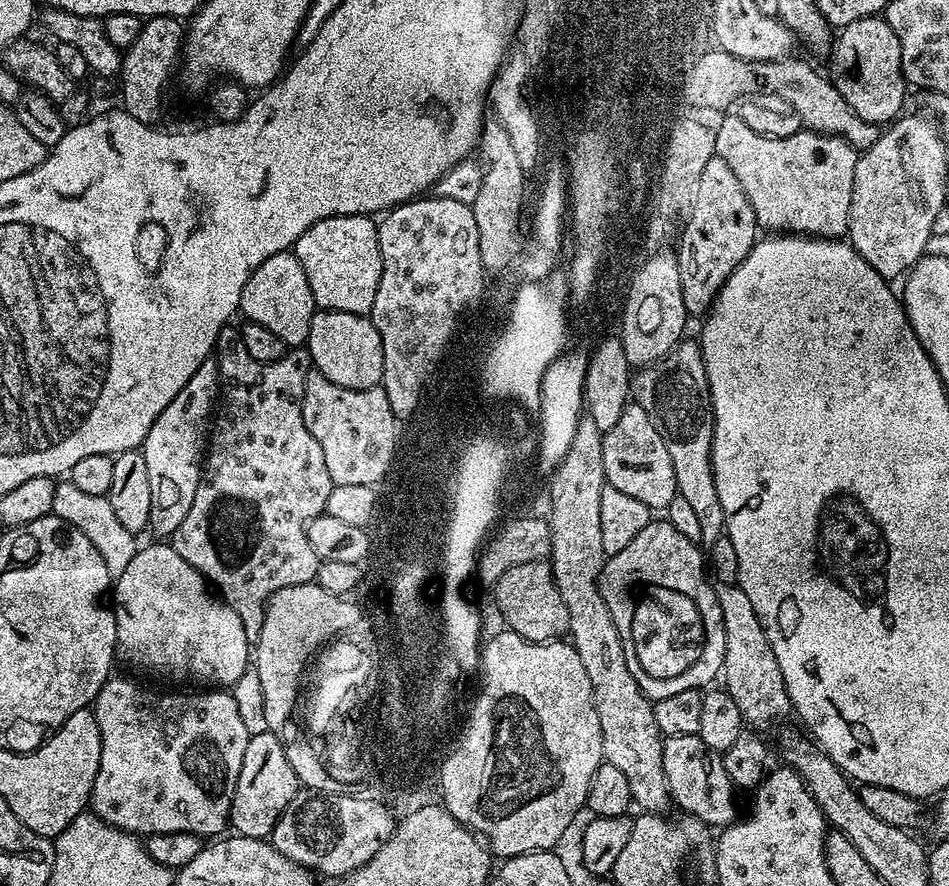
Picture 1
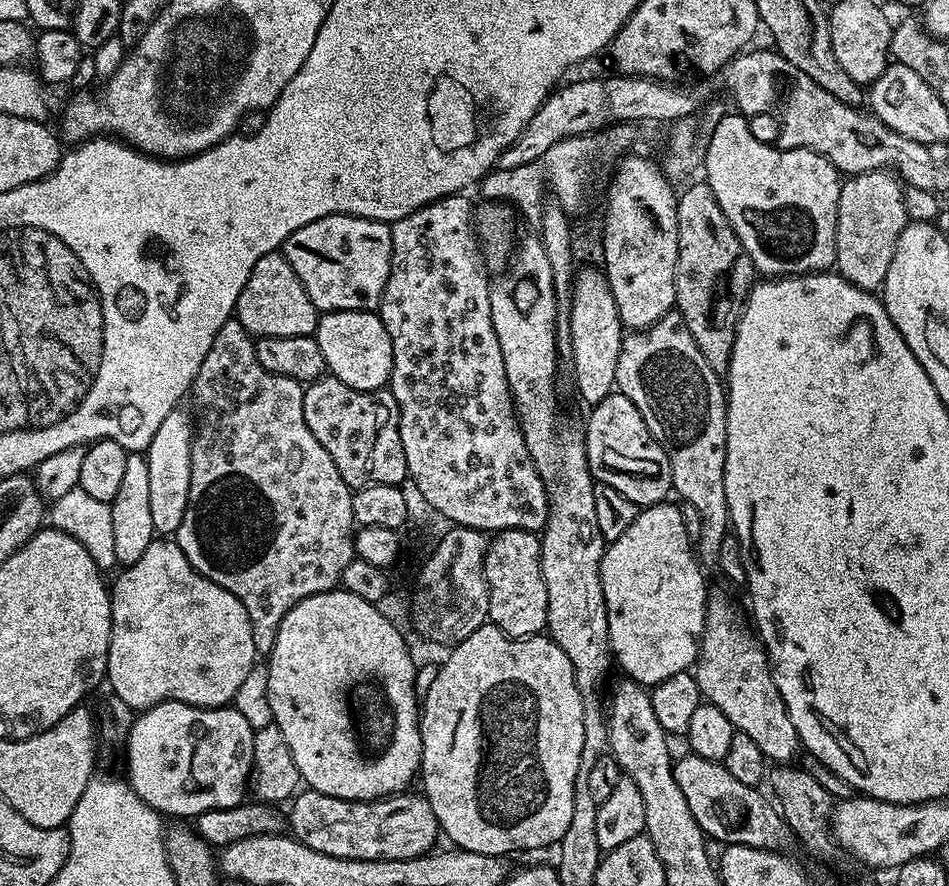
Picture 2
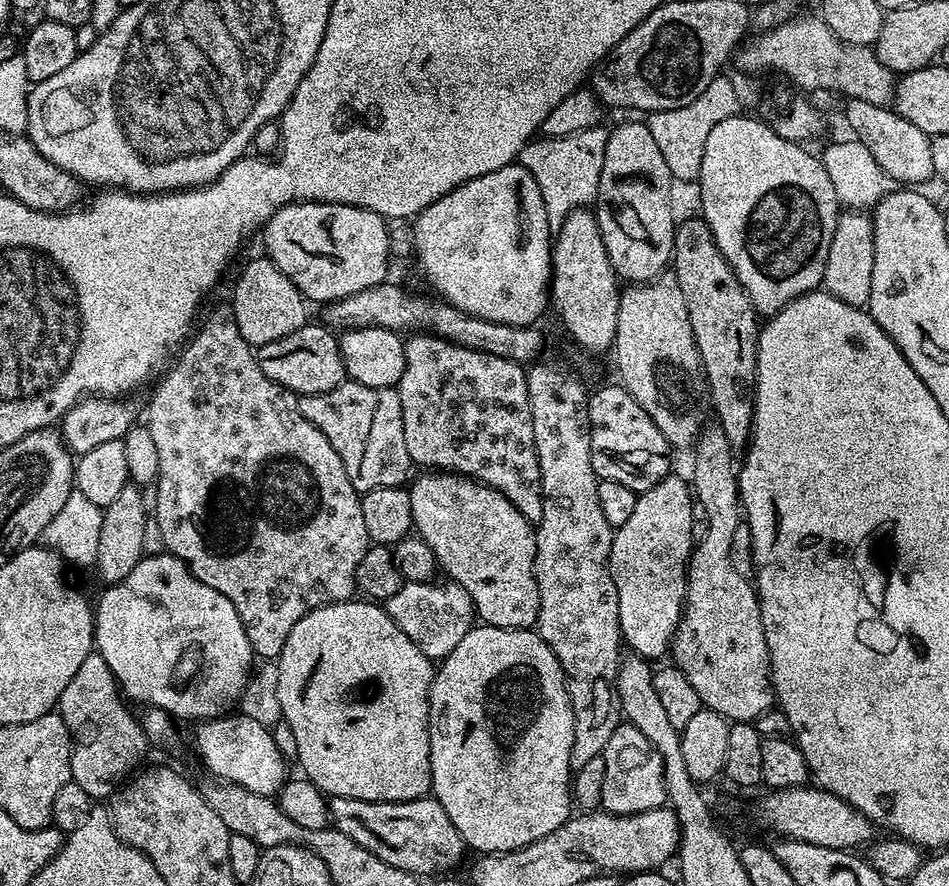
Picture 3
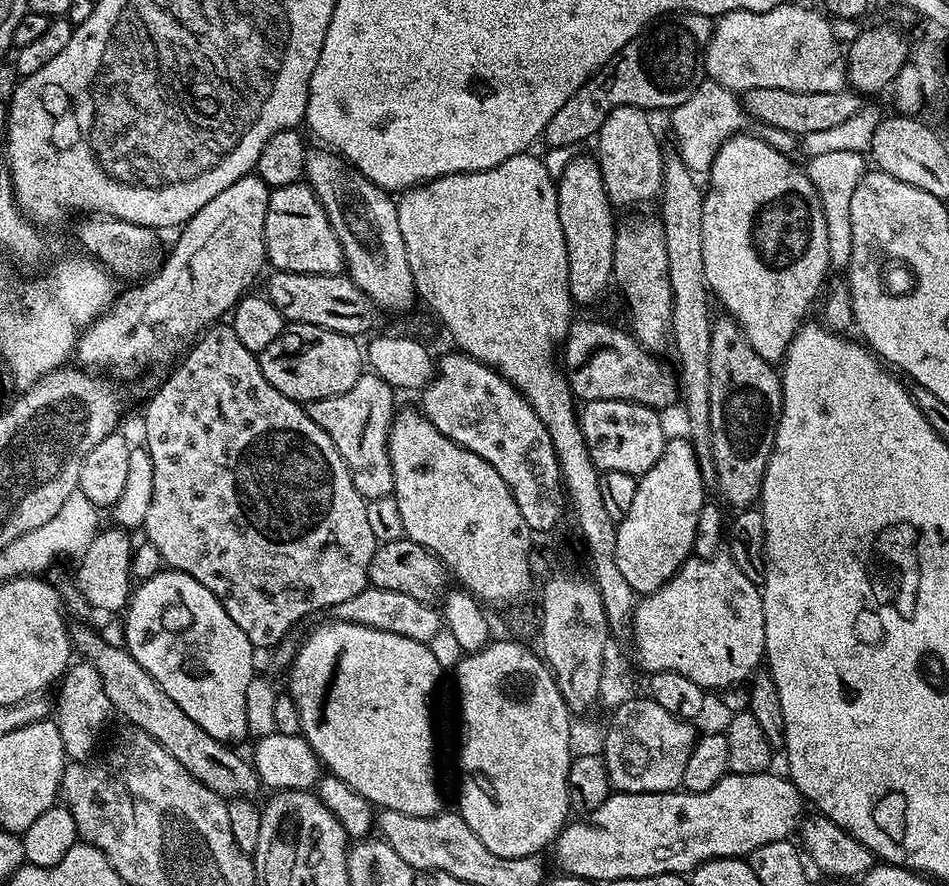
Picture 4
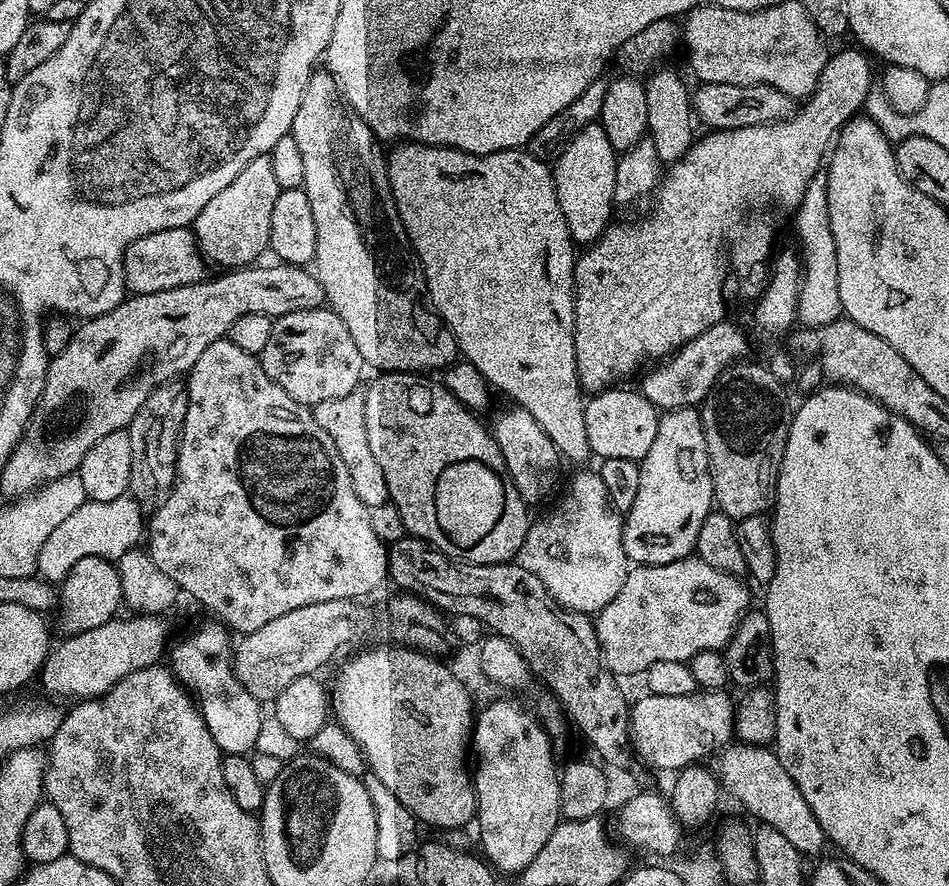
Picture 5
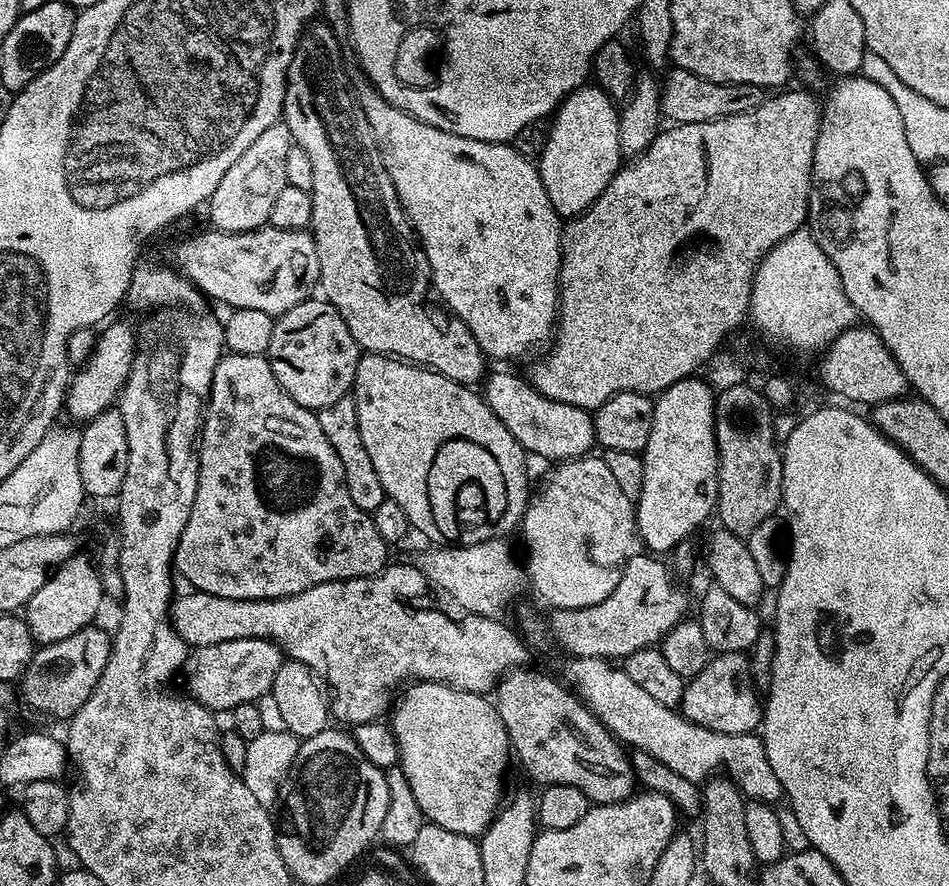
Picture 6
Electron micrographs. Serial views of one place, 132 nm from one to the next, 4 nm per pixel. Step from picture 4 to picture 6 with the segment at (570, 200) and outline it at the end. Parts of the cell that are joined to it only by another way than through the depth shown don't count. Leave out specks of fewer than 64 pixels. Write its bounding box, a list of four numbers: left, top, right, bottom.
[538,82,622,217]

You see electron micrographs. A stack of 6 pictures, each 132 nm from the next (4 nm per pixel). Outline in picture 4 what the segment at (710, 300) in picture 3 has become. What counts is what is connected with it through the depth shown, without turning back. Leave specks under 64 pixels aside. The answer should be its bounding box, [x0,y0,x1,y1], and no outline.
[710,314,782,510]

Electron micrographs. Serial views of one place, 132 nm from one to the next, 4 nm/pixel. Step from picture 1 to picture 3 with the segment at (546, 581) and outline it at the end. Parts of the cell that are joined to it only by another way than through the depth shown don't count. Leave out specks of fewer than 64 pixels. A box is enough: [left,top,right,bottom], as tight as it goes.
[408,470,539,629]

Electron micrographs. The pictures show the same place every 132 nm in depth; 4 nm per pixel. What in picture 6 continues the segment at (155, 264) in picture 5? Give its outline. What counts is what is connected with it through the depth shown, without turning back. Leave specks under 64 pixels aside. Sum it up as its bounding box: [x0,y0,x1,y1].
[173,226,320,318]

